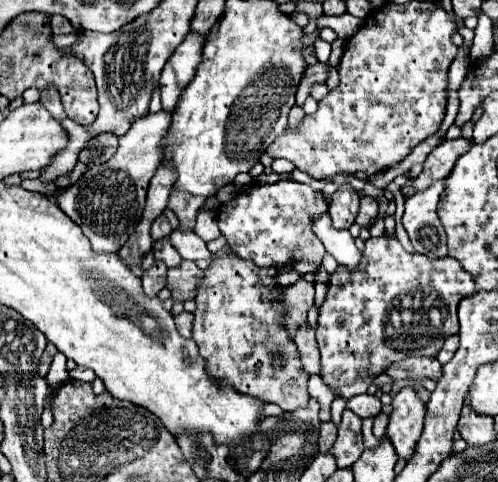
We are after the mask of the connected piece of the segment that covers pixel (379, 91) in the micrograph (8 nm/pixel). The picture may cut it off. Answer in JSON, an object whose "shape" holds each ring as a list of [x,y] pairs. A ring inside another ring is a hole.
{"shape":[[[385,3],[383,7],[375,9],[365,19],[365,25],[345,41],[345,51],[339,61],[341,83],[319,101],[317,113],[305,115],[297,127],[283,131],[265,153],[273,159],[289,159],[297,169],[315,179],[327,179],[337,173],[355,175],[357,171],[375,175],[399,163],[411,153],[415,145],[437,133],[445,117],[447,71],[459,51],[451,41],[455,31],[457,25],[453,17],[445,13],[439,3]]]}

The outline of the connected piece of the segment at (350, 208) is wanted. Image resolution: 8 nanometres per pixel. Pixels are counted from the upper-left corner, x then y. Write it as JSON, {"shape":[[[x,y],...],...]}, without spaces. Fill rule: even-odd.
{"shape":[[[341,187],[333,193],[329,215],[333,221],[333,227],[351,227],[355,221],[359,209],[359,195],[351,187]]]}

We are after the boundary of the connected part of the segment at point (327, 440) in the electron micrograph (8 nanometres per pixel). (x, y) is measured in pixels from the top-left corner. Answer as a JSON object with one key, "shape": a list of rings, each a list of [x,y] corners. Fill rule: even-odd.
{"shape":[[[325,421],[319,427],[319,451],[329,451],[337,437],[337,425],[333,421]]]}

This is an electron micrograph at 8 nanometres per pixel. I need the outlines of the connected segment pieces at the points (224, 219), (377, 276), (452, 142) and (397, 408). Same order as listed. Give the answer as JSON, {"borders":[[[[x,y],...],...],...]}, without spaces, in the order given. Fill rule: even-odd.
{"borders":[[[[277,181],[277,183],[263,183],[251,187],[247,193],[239,193],[231,201],[223,203],[217,213],[219,229],[227,237],[227,243],[237,255],[243,255],[243,259],[251,259],[259,267],[273,267],[273,265],[285,265],[285,263],[295,263],[295,261],[313,261],[321,265],[325,257],[323,243],[311,229],[313,217],[319,217],[327,213],[327,201],[319,191],[313,191],[309,185],[297,183],[297,181]]],[[[389,235],[367,239],[359,271],[347,271],[345,267],[339,267],[327,283],[327,297],[321,305],[317,327],[323,381],[331,389],[337,389],[341,397],[349,399],[365,393],[373,377],[383,373],[385,367],[395,359],[405,359],[409,355],[435,357],[439,347],[443,347],[445,337],[459,331],[457,305],[463,295],[471,293],[475,293],[475,281],[457,259],[431,259],[421,253],[407,253],[401,243]]],[[[459,137],[459,139],[445,139],[441,145],[437,145],[425,159],[423,163],[423,171],[417,179],[413,179],[413,187],[415,191],[421,191],[423,187],[429,187],[431,181],[447,177],[457,161],[457,157],[461,157],[463,153],[467,153],[471,149],[473,141]]],[[[403,387],[391,403],[393,411],[389,415],[387,439],[393,443],[399,457],[409,459],[415,443],[423,431],[425,403],[421,401],[417,389]]]]}

